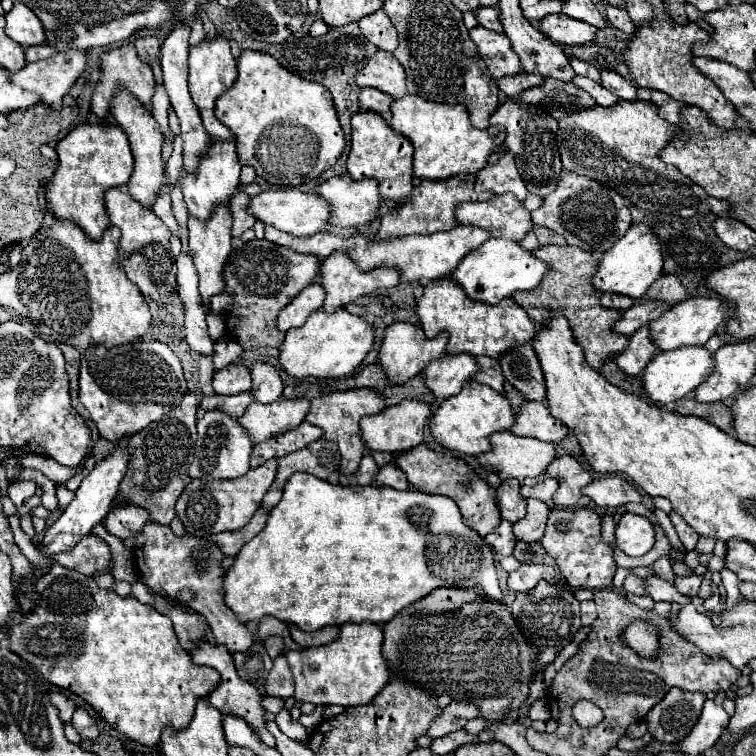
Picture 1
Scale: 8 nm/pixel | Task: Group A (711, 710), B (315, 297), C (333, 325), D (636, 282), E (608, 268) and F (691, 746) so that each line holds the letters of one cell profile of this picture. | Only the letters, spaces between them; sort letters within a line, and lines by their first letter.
A F
B
C
D E

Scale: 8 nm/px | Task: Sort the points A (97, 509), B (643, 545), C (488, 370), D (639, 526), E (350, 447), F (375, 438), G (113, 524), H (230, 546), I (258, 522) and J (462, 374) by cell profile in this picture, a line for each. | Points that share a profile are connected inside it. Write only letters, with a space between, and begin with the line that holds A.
A
B D
C
E
F
G
H I
J

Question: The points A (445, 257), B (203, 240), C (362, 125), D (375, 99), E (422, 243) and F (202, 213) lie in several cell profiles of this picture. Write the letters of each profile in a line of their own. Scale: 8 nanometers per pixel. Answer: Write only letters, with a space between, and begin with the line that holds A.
A E
B
C
D
F

